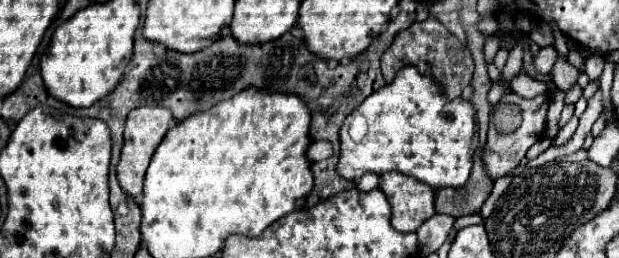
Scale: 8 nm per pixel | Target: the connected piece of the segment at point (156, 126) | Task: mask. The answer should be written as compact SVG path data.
M140 106L128 114L126 130L124 130L124 148L122 148L122 156L118 162L118 182L128 196L132 198L142 196L142 184L144 184L148 162L154 150L158 148L158 144L162 142L164 134L172 128L172 124L174 124L172 112L160 106Z

